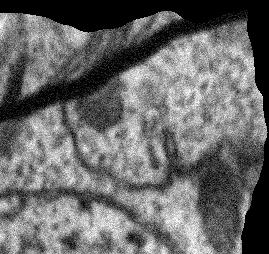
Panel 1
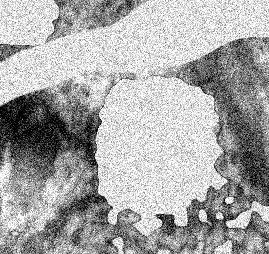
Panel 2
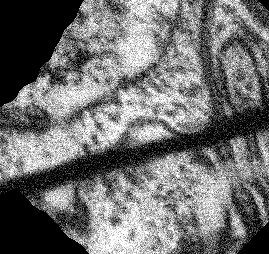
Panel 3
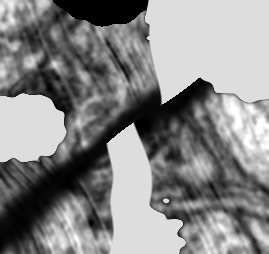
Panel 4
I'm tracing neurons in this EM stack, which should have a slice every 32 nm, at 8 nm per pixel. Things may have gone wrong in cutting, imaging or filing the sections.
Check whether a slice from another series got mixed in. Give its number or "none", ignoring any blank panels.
4

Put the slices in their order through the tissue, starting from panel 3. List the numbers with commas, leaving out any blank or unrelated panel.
3, 2, 1

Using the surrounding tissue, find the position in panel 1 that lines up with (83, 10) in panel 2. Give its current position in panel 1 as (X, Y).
(192, 70)

